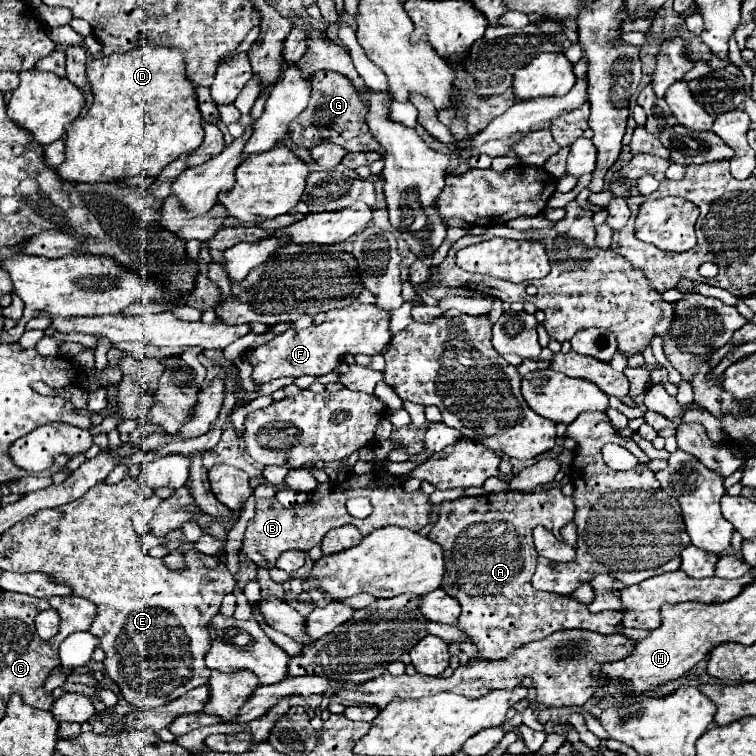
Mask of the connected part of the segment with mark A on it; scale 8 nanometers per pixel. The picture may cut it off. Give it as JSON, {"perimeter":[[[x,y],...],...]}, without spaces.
{"perimeter":[[[560,489],[538,491],[538,493],[522,493],[522,491],[502,491],[490,493],[488,497],[462,497],[452,503],[442,505],[442,513],[438,515],[436,525],[430,531],[432,541],[442,545],[446,573],[442,589],[460,601],[462,613],[458,619],[458,629],[462,629],[472,643],[480,649],[480,657],[488,661],[504,659],[514,649],[538,641],[560,629],[588,629],[602,635],[614,633],[614,627],[622,621],[622,613],[618,611],[602,611],[590,613],[588,607],[580,601],[574,601],[566,595],[536,591],[530,583],[534,567],[536,567],[536,549],[532,547],[532,529],[536,525],[544,525],[548,531],[560,531],[574,517],[572,497],[566,497]]]}

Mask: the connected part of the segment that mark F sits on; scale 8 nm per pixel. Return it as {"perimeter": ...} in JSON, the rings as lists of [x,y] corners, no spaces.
{"perimeter":[[[352,303],[346,309],[334,309],[328,311],[328,315],[336,315],[334,321],[324,321],[322,325],[312,325],[304,331],[294,331],[288,329],[268,341],[262,347],[252,349],[250,361],[252,361],[252,379],[262,385],[278,377],[302,377],[302,375],[326,375],[330,373],[342,359],[344,355],[352,353],[364,353],[364,355],[376,355],[382,351],[390,339],[390,313],[376,307],[376,305],[362,305],[362,303]]]}

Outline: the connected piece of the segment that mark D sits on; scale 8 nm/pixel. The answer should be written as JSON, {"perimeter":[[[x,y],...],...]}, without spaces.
{"perimeter":[[[142,43],[126,53],[114,53],[86,63],[86,75],[92,85],[94,105],[66,129],[66,161],[56,169],[64,181],[100,183],[118,181],[134,175],[160,175],[160,171],[184,153],[202,145],[202,113],[198,109],[196,85],[186,79],[184,53],[174,47]]]}

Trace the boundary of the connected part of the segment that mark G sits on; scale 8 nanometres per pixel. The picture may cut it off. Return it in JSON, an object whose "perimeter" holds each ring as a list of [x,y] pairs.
{"perimeter":[[[318,71],[312,79],[312,97],[310,107],[316,109],[316,145],[322,141],[332,141],[346,151],[380,151],[376,147],[376,139],[372,139],[366,115],[368,115],[368,103],[364,103],[364,95],[356,93],[352,83],[334,71]]]}

